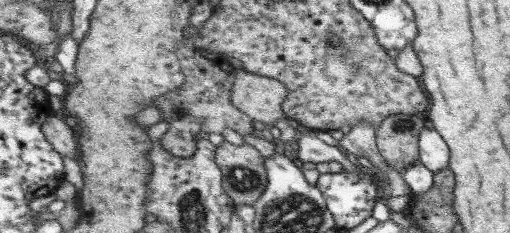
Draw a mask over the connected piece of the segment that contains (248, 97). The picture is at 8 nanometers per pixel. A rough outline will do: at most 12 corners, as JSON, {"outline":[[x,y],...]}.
{"outline":[[235,70],[231,99],[265,129],[287,119],[287,84]]}

